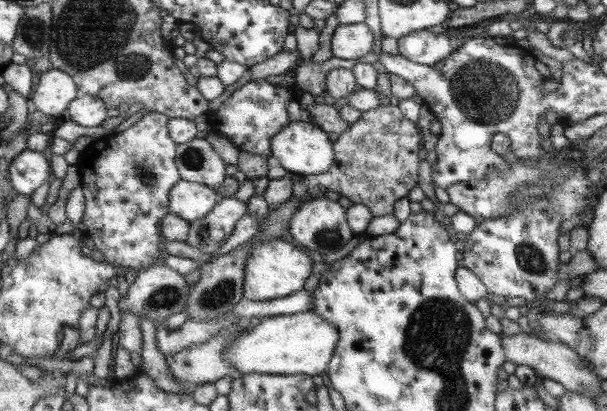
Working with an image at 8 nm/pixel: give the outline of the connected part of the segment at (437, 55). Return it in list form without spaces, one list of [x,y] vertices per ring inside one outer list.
[[[419,30],[397,39],[398,55],[424,65],[436,64],[446,58],[454,49],[448,41],[448,34]]]

